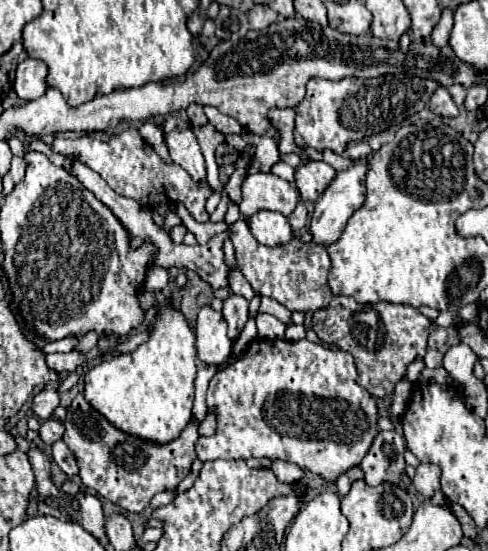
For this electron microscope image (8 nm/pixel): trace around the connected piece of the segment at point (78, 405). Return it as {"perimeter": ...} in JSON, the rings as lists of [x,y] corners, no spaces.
{"perimeter":[[[220,365],[200,367],[196,375],[196,399],[194,399],[194,421],[186,425],[182,435],[168,443],[168,445],[156,445],[150,441],[134,439],[132,435],[126,435],[112,427],[98,411],[90,407],[90,403],[84,399],[82,393],[76,395],[72,405],[68,407],[68,415],[64,419],[64,437],[62,441],[70,447],[74,453],[78,467],[80,467],[80,481],[94,491],[100,497],[110,499],[112,503],[120,505],[122,509],[130,513],[140,513],[148,507],[150,499],[160,491],[172,491],[178,487],[178,483],[190,473],[190,465],[196,459],[194,445],[198,441],[198,423],[206,417],[206,387],[208,381],[214,377],[214,373],[220,369]]]}

